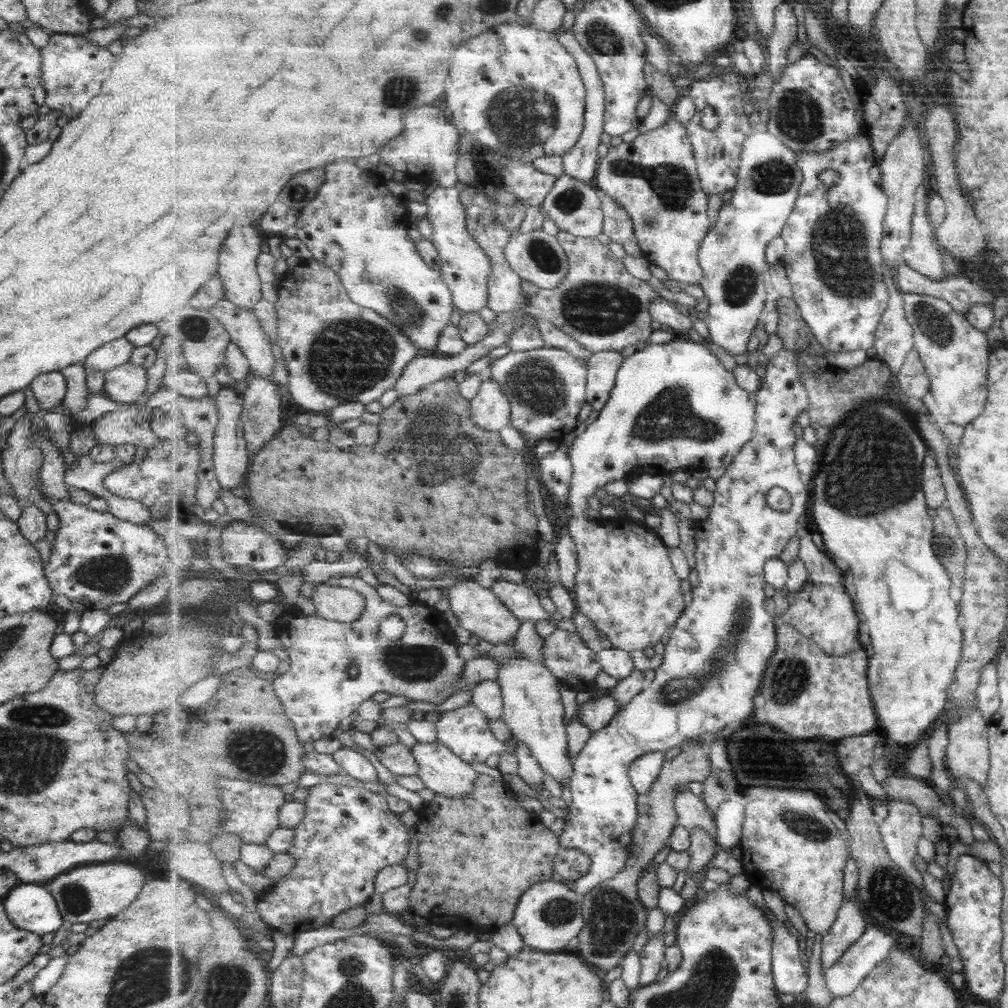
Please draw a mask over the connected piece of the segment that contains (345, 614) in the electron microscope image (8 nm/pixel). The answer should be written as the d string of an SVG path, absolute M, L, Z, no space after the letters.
M319 583L311 594L319 617L330 621L355 622L367 610L367 602L360 592L352 588Z

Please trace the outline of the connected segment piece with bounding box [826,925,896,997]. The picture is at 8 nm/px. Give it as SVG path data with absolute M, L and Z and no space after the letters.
M875 925L869 926L862 938L859 938L837 963L826 969L826 981L830 992L836 997L843 997L857 990L857 987L877 968L877 965L889 957L895 944L896 940L891 938L889 930L882 931Z

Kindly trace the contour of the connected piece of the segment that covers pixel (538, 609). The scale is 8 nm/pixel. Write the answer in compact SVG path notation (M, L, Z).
M505 580L497 581L491 588L504 604L522 621L550 620L551 614L545 610L540 596L525 583L517 584Z

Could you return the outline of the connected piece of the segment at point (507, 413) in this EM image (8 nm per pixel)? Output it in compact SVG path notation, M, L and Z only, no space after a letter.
M486 373L483 385L477 397L473 398L471 406L472 418L478 427L500 432L505 426L509 426L512 417L509 397L505 395L503 386L497 385Z

